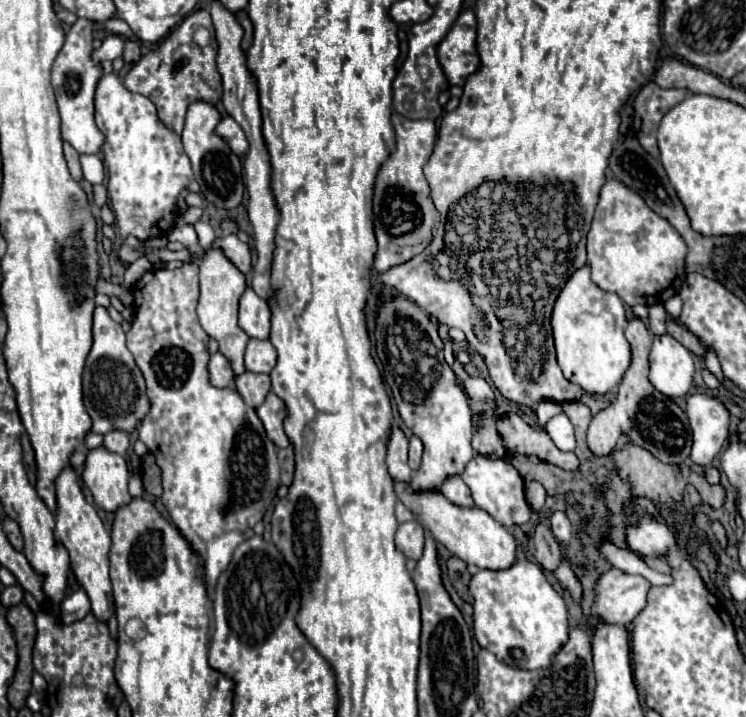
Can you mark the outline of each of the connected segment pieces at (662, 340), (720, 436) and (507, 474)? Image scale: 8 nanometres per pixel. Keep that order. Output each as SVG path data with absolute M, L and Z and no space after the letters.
M670 334L654 336L650 350L650 382L668 398L686 396L692 388L694 356Z
M690 394L686 414L692 426L692 462L710 466L720 450L728 444L730 412L726 404L710 394Z
M476 454L468 464L466 470L462 472L462 480L468 484L474 504L482 510L486 510L496 522L500 522L502 526L510 528L510 526L522 526L530 520L530 508L526 504L524 498L524 480L518 474L518 470L502 456L502 458L494 458L494 456L482 456Z

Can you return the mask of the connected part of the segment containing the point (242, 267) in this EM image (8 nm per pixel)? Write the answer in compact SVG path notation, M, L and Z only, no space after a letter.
M230 234L230 236L224 236L224 238L216 238L212 246L222 246L224 254L238 266L240 272L244 274L250 274L252 272L252 254L250 254L250 246L240 242L238 236Z

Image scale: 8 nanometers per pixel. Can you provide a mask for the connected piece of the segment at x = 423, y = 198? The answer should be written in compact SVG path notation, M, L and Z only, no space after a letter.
M392 112L392 126L396 132L396 150L380 166L372 198L372 220L378 240L374 268L378 272L420 254L430 244L440 222L438 210L430 198L430 186L424 176L424 166L434 152L438 128L432 120L410 120L398 112Z

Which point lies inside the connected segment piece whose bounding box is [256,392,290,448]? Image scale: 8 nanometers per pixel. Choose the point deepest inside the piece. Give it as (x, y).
(273, 412)

